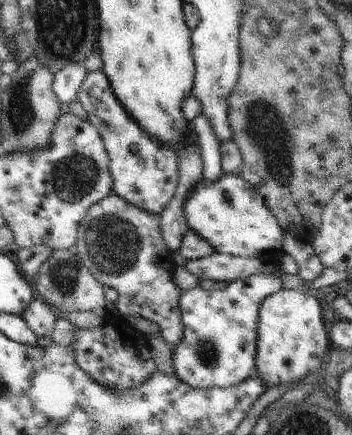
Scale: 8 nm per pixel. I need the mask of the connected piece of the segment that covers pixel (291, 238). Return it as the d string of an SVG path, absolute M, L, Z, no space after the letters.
M284 232L282 251L291 256L298 265L298 275L304 281L315 279L324 268L312 244L304 242L296 233Z

